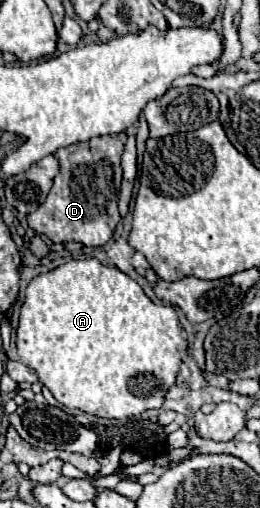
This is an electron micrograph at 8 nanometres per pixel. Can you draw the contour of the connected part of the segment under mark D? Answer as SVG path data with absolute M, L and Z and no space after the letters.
M127 135L95 137L87 143L75 143L55 153L59 161L59 175L47 195L47 199L35 209L27 223L37 235L47 235L53 243L79 241L87 247L105 245L113 233L121 215L117 211L117 193L121 187L121 153Z

